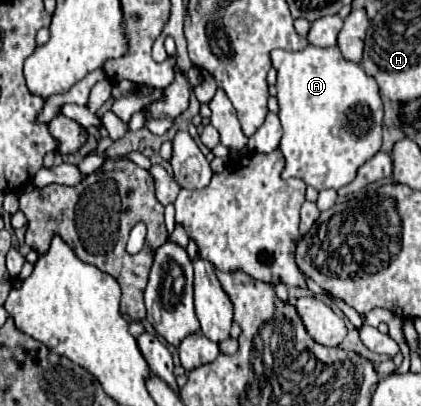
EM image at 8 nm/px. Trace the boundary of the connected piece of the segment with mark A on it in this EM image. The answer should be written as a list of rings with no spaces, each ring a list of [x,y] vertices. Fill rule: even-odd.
[[[308,45],[304,51],[288,53],[288,51],[272,51],[272,65],[278,71],[278,103],[280,103],[280,121],[282,121],[282,143],[280,149],[286,157],[286,169],[282,179],[298,177],[306,185],[314,189],[340,189],[354,181],[358,169],[372,159],[382,145],[382,101],[378,93],[378,85],[372,77],[364,73],[364,69],[352,61],[346,61],[340,55],[338,47],[312,47]]]

